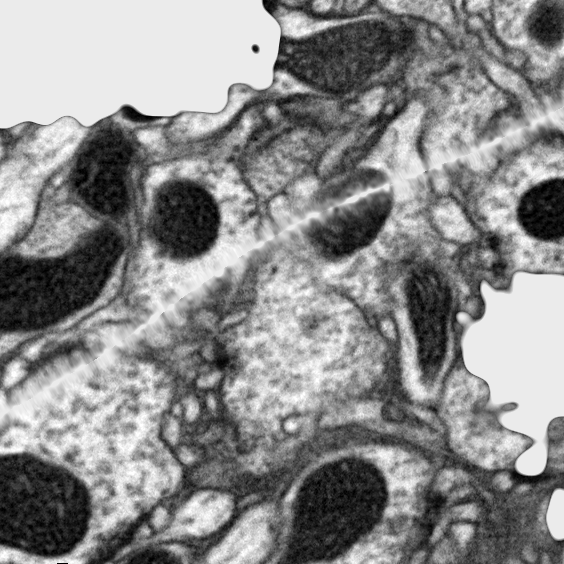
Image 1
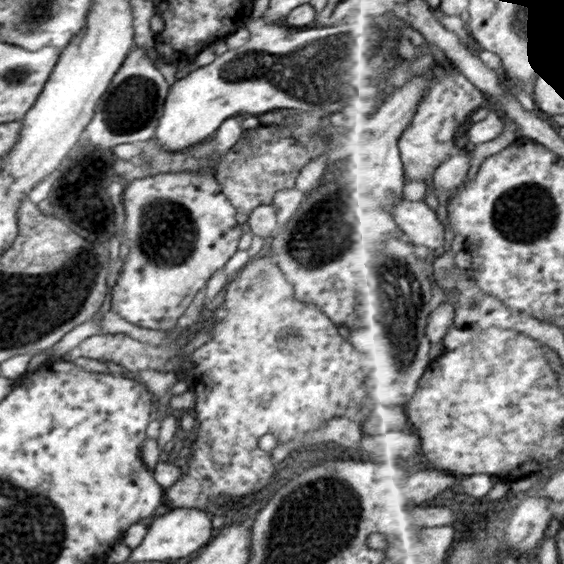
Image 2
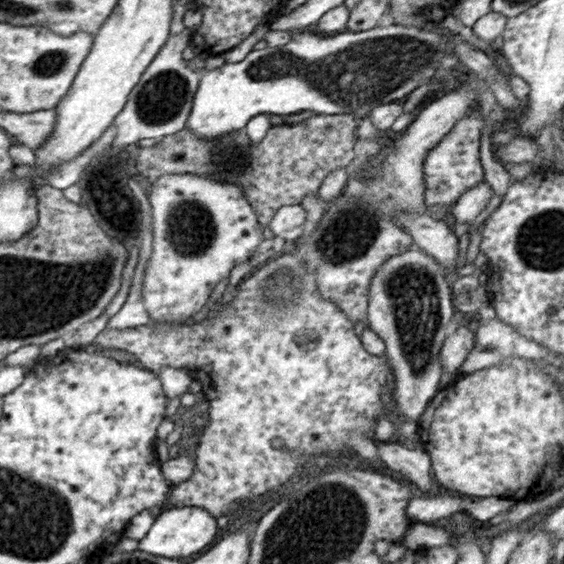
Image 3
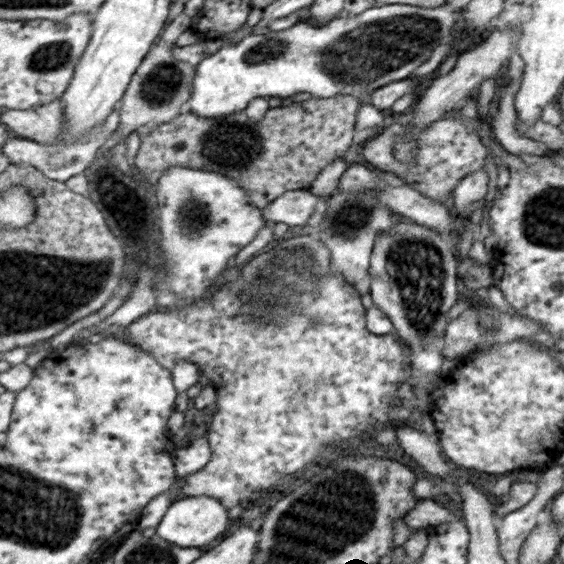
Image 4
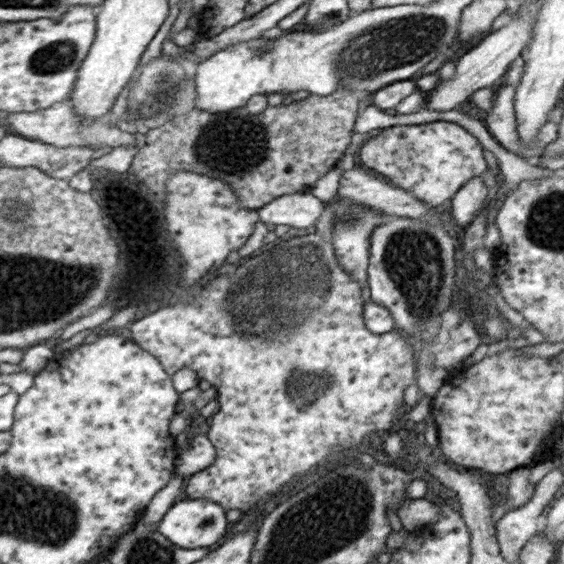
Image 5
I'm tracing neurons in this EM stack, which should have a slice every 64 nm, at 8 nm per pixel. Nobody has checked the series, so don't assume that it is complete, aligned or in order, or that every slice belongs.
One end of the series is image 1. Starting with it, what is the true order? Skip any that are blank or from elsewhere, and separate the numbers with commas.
1, 2, 3, 4, 5

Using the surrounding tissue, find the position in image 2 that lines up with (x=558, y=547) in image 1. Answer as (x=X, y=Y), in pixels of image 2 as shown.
(x=535, y=549)

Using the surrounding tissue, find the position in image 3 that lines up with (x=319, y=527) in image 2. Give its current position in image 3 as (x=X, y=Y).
(x=325, y=530)

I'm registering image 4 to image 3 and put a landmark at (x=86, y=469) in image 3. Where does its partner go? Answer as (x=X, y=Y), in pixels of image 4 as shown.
(x=97, y=461)

